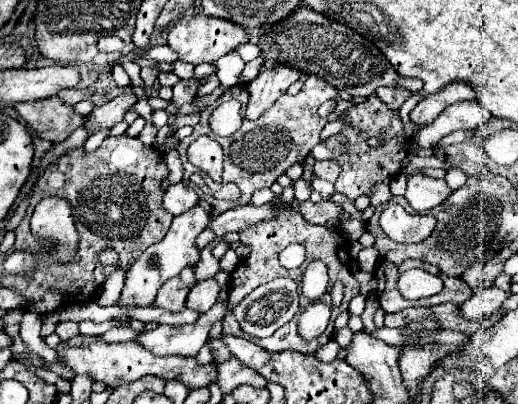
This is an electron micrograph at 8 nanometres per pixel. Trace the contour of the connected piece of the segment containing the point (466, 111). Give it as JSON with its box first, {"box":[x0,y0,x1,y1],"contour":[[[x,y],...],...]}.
{"box":[415,100,491,148],"contour":[[[469,100],[469,102],[457,102],[451,104],[449,110],[441,112],[441,116],[437,116],[437,120],[433,124],[429,124],[425,130],[419,130],[415,136],[415,142],[421,148],[435,148],[439,138],[443,138],[449,132],[455,130],[475,130],[477,126],[489,122],[491,114],[481,108],[481,104],[477,104],[477,100]]]}

